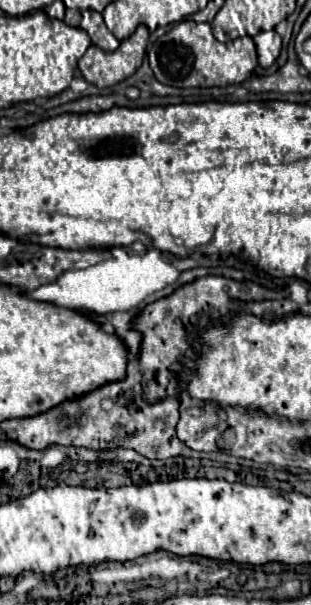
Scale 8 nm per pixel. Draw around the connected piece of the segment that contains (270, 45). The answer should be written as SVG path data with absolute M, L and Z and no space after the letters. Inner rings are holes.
M270 30L270 32L260 32L258 36L254 36L254 42L258 50L258 64L262 68L272 66L282 50L282 38L274 30Z

